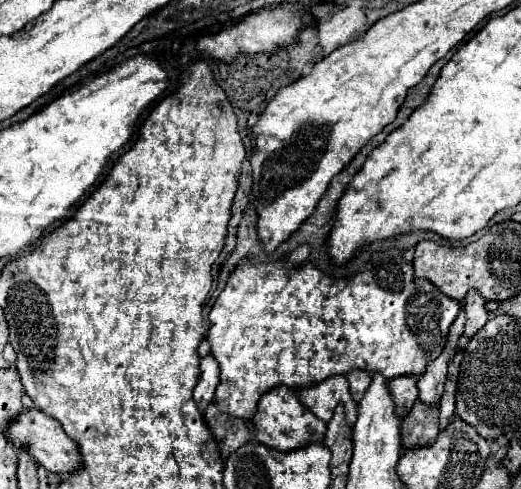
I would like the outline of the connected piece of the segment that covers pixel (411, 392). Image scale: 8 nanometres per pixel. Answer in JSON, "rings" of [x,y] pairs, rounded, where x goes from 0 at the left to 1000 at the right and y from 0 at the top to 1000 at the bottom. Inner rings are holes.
{"rings":[[[752,775],[749,783],[745,783],[745,796],[749,796],[749,808],[752,808],[752,820],[756,820],[756,840],[760,840],[760,849],[764,849],[764,857],[775,857],[783,845],[787,845],[787,836],[791,836],[791,828],[795,828],[795,820],[798,820],[798,779],[802,775]]]}

